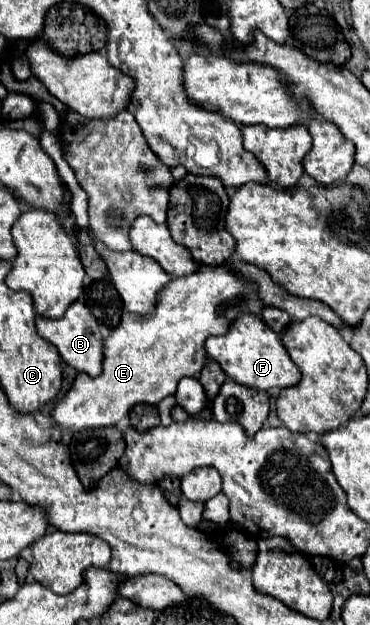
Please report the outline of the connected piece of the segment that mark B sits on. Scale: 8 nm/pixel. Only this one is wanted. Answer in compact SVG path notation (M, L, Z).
M81 301L71 303L71 307L63 315L63 319L51 321L45 317L37 317L37 331L43 339L47 339L51 345L57 347L61 359L69 367L73 367L79 373L87 373L89 377L101 375L101 371L103 371L103 337L99 333L97 319Z

